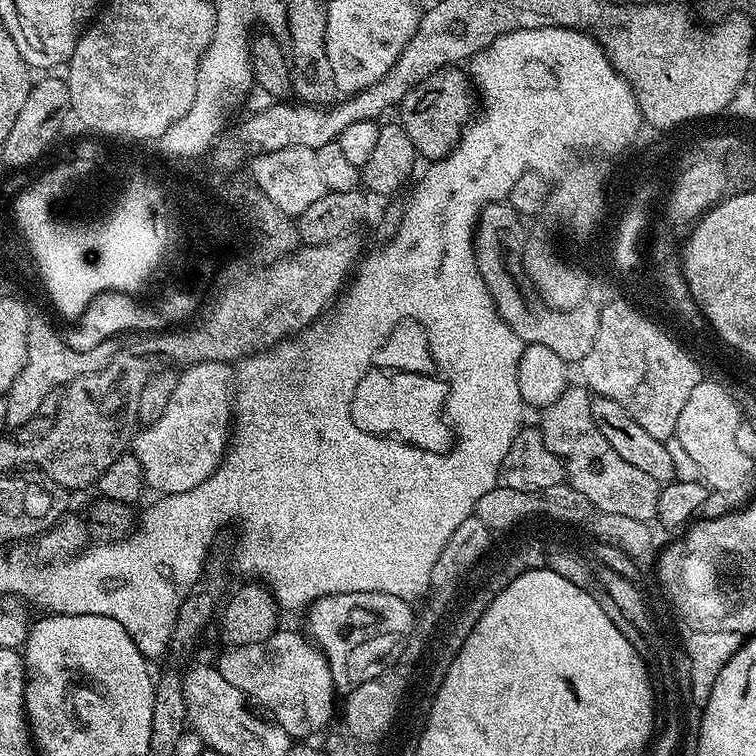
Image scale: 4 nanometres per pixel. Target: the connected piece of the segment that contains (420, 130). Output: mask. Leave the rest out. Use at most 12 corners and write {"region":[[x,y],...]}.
{"region":[[451,66],[398,106],[417,153],[448,156],[473,119],[474,84]]}

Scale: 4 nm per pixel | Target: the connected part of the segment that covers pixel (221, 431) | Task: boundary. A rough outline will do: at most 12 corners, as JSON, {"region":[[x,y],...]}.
{"region":[[231,363],[189,364],[131,451],[144,483],[194,490],[228,451]]}

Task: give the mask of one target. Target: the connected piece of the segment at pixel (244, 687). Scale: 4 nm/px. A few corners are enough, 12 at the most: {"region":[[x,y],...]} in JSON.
{"region":[[307,635],[225,647],[222,678],[289,736],[323,733],[338,689]]}

